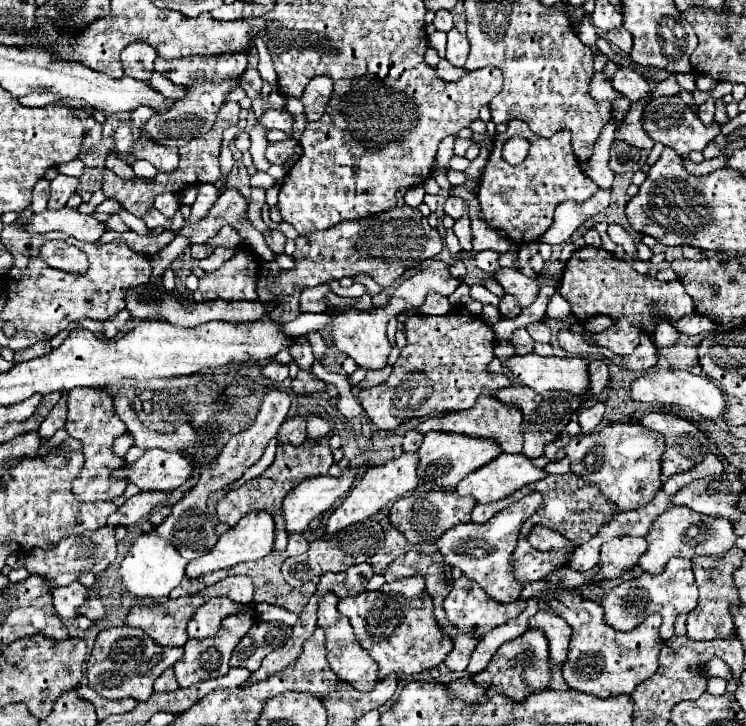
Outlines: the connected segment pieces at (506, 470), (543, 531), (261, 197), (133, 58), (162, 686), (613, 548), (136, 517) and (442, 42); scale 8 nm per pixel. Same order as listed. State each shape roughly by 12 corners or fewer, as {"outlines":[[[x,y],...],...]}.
{"outlines":[[[501,454],[455,492],[489,504],[545,476],[523,454]],[[533,526],[529,544],[535,550],[565,550],[573,554],[573,542],[547,526]],[[252,188],[248,219],[262,234],[270,229],[261,218],[266,191]],[[131,42],[121,52],[125,74],[151,76],[157,52],[145,42]],[[171,668],[157,678],[155,692],[179,688]],[[617,536],[601,546],[593,580],[617,578],[647,550],[645,538]],[[139,492],[107,518],[131,526],[165,502],[163,492]],[[435,31],[428,37],[428,46],[445,58],[447,35]]]}

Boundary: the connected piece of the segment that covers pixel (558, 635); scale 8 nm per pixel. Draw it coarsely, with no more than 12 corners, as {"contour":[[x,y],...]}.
{"contour":[[537,612],[529,628],[549,640],[549,660],[563,666],[571,642],[569,624],[553,612]]}

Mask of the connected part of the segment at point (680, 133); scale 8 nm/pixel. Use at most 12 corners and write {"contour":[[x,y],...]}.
{"contour":[[679,96],[651,100],[643,128],[681,156],[721,130],[703,126]]}

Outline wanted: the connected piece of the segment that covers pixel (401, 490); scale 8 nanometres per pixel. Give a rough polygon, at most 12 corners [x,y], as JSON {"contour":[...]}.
{"contour":[[417,454],[371,466],[327,520],[327,536],[417,488]]}

